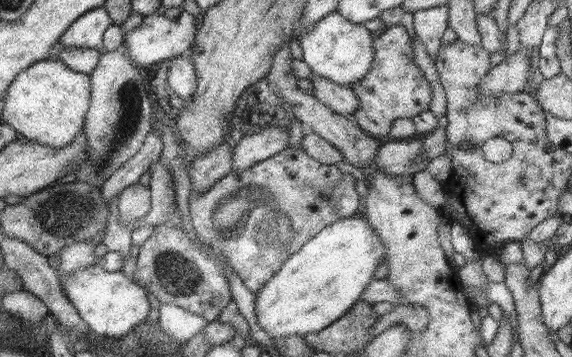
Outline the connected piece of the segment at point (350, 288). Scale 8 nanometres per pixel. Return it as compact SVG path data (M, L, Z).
M357 214L324 227L317 235L306 241L301 249L292 253L280 270L256 294L256 317L258 324L273 339L320 333L334 321L343 317L359 300L365 288L374 279L380 263L384 263L386 247L375 233L365 215Z

